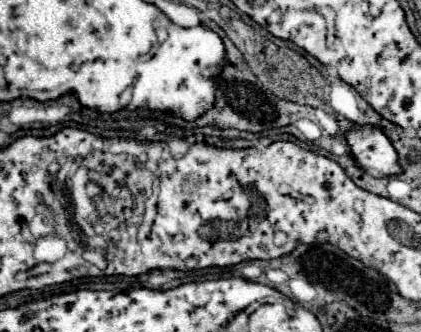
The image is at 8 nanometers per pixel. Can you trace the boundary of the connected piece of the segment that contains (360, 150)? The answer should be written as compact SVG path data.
M367 127L365 131L351 131L347 133L347 143L359 167L365 171L373 171L381 177L389 177L401 173L397 151L393 149L391 141L385 137L381 129Z

